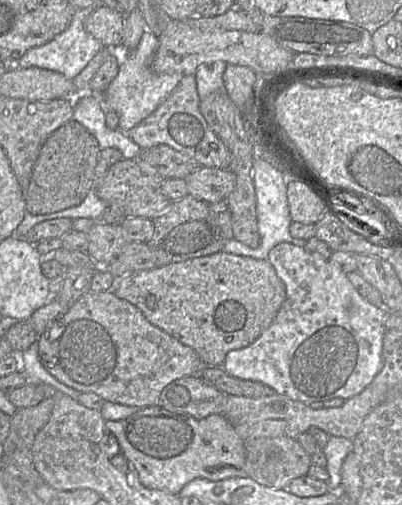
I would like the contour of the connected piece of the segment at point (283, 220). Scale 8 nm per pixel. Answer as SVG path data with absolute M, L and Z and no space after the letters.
M259 156L254 159L253 182L257 199L257 224L261 235L261 243L257 248L251 248L235 238L232 238L226 241L222 251L237 255L245 255L256 259L267 259L269 251L278 243L289 242L300 247L304 247L306 245L306 240L294 238L290 234L289 227L293 220L290 216L287 198L287 183L289 180L290 178L288 176L286 177L281 170L271 165L265 159Z

